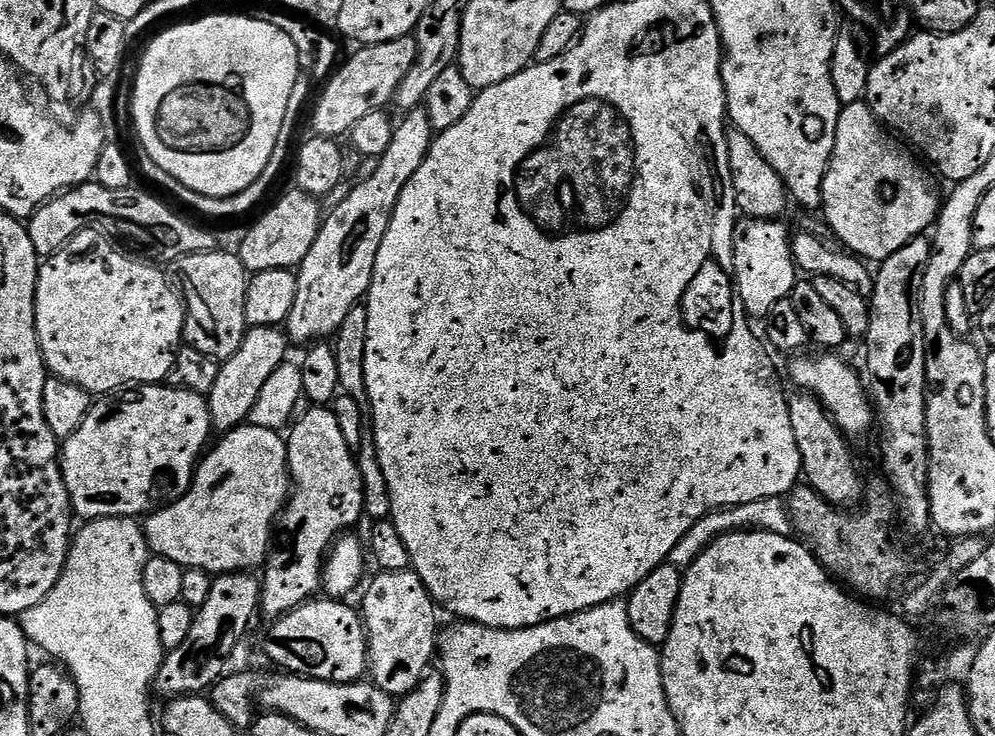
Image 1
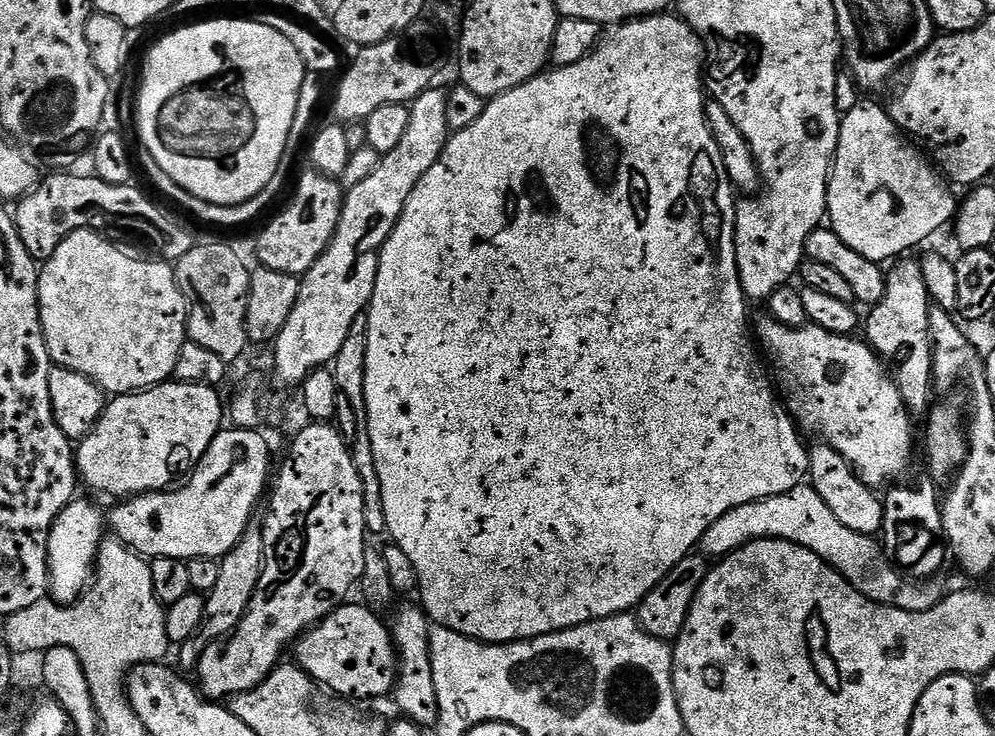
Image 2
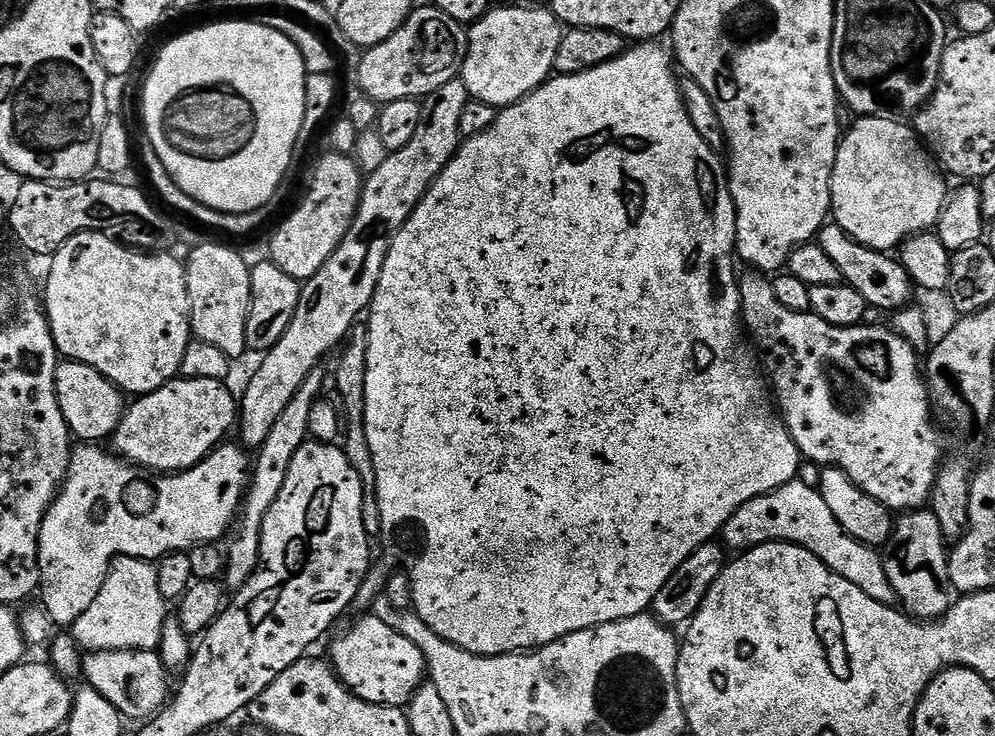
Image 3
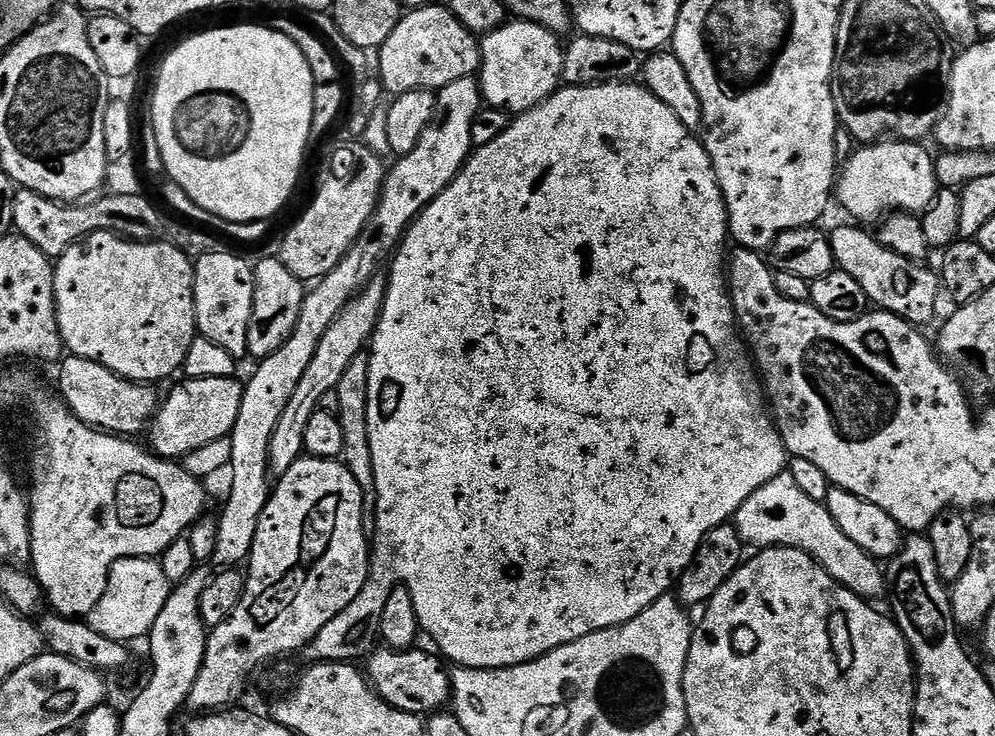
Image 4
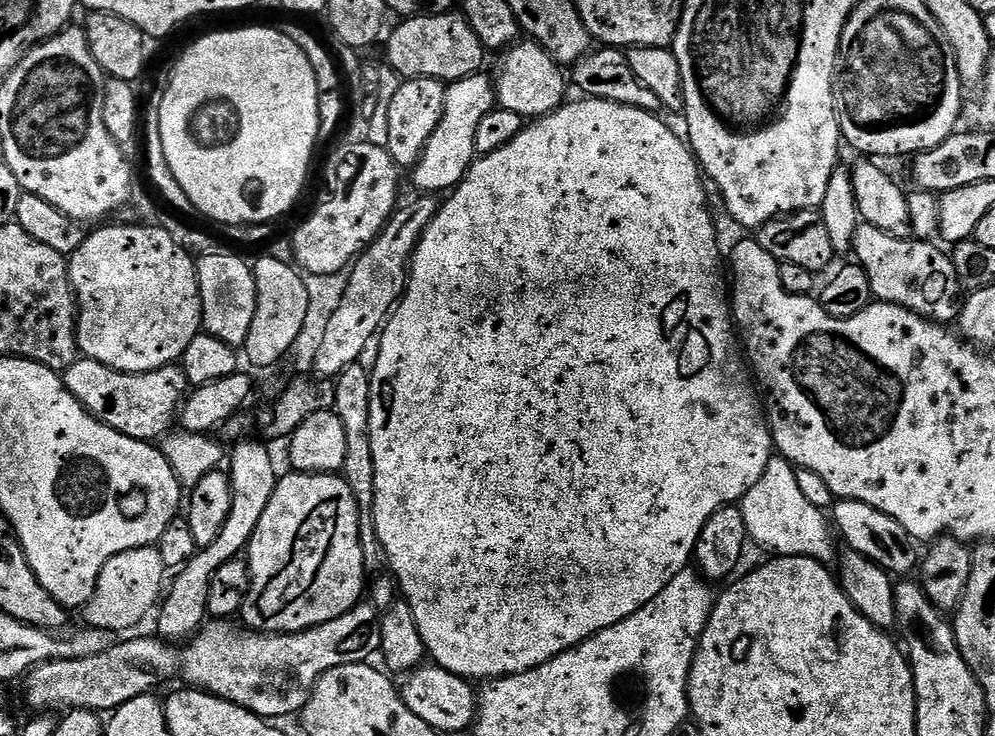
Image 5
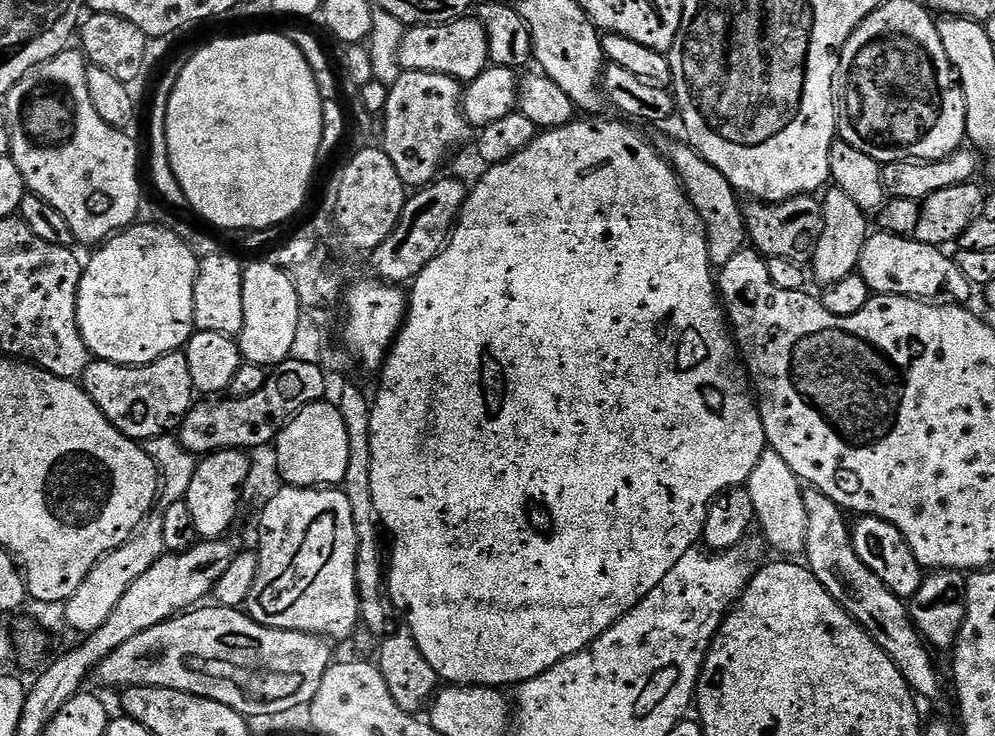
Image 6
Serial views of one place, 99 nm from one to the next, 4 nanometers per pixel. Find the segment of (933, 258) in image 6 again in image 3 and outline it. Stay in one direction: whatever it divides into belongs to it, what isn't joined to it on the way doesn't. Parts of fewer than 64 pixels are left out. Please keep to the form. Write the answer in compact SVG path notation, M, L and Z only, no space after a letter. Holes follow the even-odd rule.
M835 222L825 223L820 229L818 243L822 250L838 266L843 283L849 284L873 309L892 308L899 310L909 303L908 300L914 293L914 285L906 270L901 266L899 259L883 252L875 252L873 248L867 248L865 244L859 244L851 240Z

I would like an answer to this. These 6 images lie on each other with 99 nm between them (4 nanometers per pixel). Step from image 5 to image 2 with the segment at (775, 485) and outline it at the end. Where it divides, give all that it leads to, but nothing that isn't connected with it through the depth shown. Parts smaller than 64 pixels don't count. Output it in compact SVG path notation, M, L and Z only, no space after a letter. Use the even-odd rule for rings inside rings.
M808 482L786 494L750 502L722 514L722 518L718 518L718 522L714 522L714 526L710 526L706 534L702 534L698 552L705 558L723 558L738 551L751 540L785 540L802 546L818 554L818 558L825 560L835 572L841 572L850 582L850 586L857 588L863 596L898 610L930 610L946 595L946 588L939 584L939 579L906 578L905 573L886 555L879 539L858 534L858 530L849 530L847 526L842 526L830 506L826 506L826 502L818 498Z

